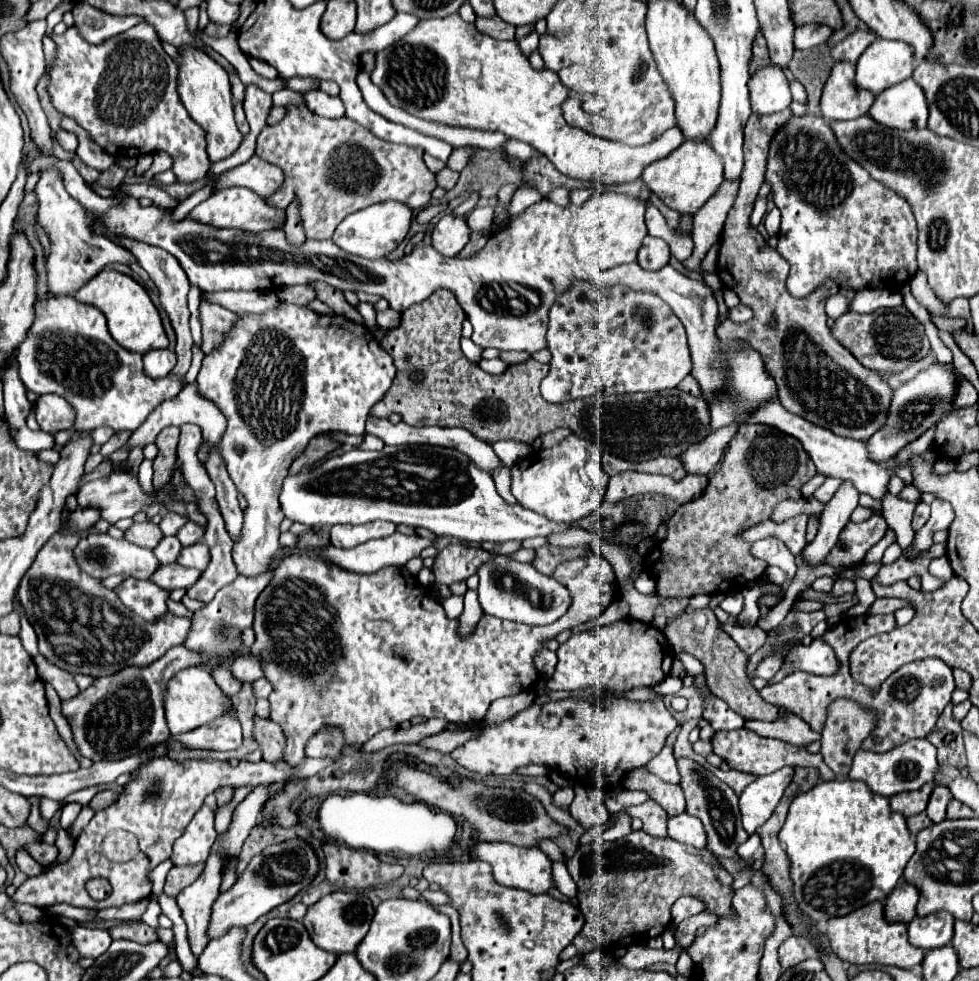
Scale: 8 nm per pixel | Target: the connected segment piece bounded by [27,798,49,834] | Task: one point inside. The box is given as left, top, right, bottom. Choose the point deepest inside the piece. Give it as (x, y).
(35, 821)

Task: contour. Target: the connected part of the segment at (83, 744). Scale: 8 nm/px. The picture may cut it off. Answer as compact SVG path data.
M177 644L145 668L127 666L111 676L95 678L87 690L63 700L61 708L71 724L75 744L79 746L81 754L89 760L121 760L133 756L137 750L149 744L167 742L171 734L163 712L165 684L175 672L187 666L203 666L203 662L205 652L191 652L185 648L185 644Z

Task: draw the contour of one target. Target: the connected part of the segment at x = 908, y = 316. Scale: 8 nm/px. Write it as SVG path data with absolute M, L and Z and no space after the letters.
M879 308L871 314L855 314L845 312L839 316L831 328L833 338L845 346L865 368L875 372L899 372L907 368L913 360L925 358L931 350L929 338L921 326L921 322L915 320L915 316L905 308Z

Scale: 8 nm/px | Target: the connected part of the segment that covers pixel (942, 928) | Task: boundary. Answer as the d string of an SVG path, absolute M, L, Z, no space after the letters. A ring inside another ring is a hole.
M935 912L923 918L917 916L907 926L909 942L923 950L947 946L953 936L953 916L949 916L949 912Z

